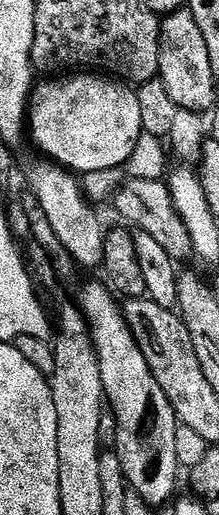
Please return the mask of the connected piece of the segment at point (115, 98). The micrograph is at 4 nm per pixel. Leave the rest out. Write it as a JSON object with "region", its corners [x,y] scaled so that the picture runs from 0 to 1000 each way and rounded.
{"region":[[[370,138],[347,146],[283,148],[274,153],[205,153],[192,165],[183,159],[142,183],[123,250],[142,266],[151,258],[155,278],[224,303],[210,307],[228,315],[352,340],[553,328],[603,309],[603,297],[635,289],[639,266],[653,260],[621,179],[584,163],[539,161],[425,138]]]}

